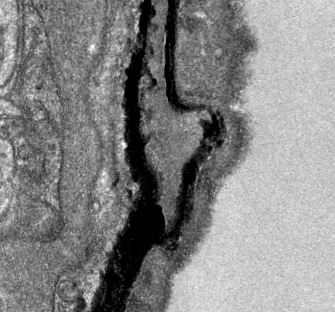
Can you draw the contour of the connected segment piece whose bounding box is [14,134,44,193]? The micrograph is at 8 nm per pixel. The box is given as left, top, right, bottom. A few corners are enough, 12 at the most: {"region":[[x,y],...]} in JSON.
{"region":[[26,136],[14,140],[16,167],[23,181],[39,182],[44,174],[43,155]]}

